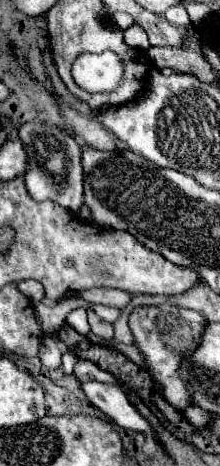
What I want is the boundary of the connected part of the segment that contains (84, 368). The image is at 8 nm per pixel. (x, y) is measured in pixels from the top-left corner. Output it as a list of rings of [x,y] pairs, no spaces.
[[[77,361],[75,365],[75,377],[79,381],[87,381],[87,379],[97,379],[97,381],[107,381],[107,383],[119,383],[119,379],[113,373],[107,373],[103,369],[99,369],[97,365],[89,363],[89,361]]]

